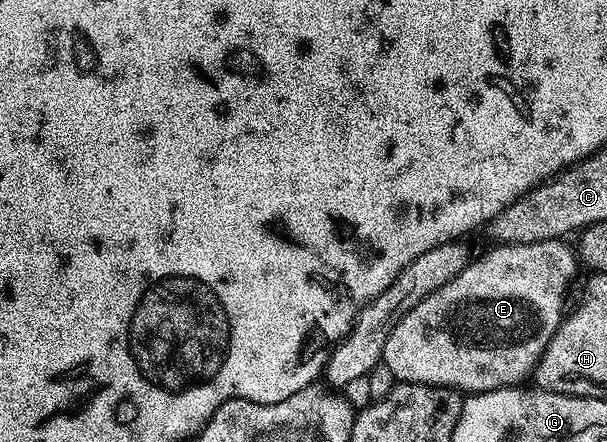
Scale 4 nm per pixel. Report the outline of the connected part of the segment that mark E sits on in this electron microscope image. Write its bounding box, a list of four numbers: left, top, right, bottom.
[382,238,581,394]

